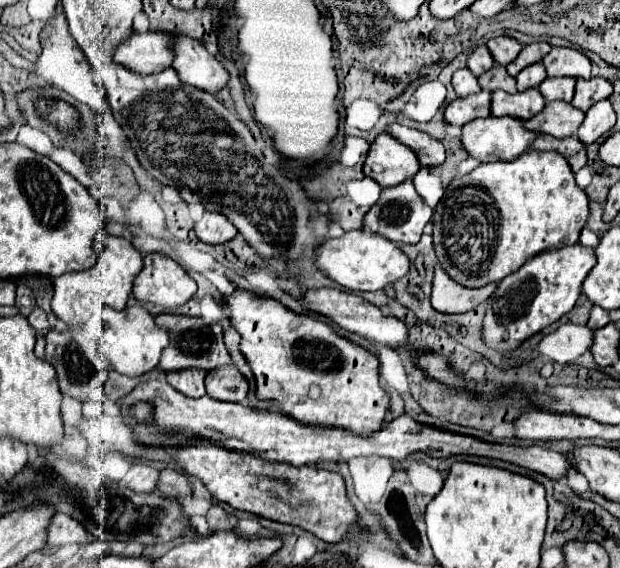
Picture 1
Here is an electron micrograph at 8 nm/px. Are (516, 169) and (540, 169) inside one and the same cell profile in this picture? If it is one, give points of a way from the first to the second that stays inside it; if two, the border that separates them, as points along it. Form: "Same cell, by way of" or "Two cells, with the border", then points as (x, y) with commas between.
Same cell, by way of (528, 168)

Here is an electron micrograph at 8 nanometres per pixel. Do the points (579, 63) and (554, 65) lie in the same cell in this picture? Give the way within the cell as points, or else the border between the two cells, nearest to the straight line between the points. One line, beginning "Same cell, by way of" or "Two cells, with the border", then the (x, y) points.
Same cell, by way of (567, 68)

